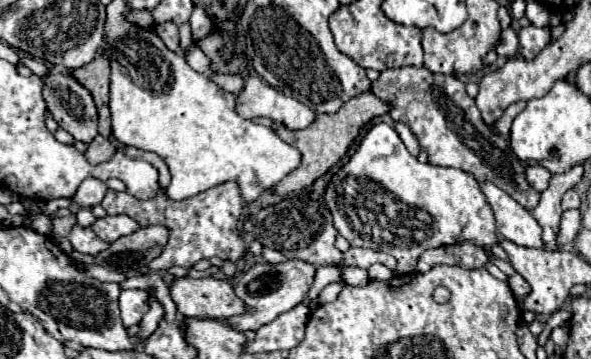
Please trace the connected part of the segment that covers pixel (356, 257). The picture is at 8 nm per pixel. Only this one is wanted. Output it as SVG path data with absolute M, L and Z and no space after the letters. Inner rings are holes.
M349 248L343 254L343 262L349 266L357 266L357 268L369 268L371 264L383 264L389 270L395 270L395 258L387 252L381 250L371 250L371 248Z

